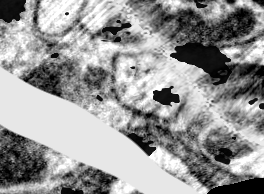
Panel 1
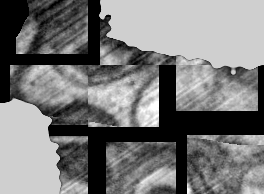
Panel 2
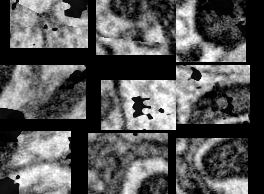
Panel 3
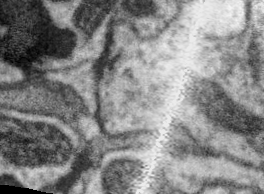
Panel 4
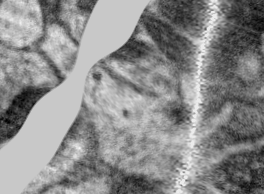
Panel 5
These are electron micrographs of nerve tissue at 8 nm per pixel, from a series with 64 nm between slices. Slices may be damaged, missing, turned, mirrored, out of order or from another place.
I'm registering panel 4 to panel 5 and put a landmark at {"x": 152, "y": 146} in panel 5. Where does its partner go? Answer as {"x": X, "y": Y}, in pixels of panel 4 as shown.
{"x": 124, "y": 99}

